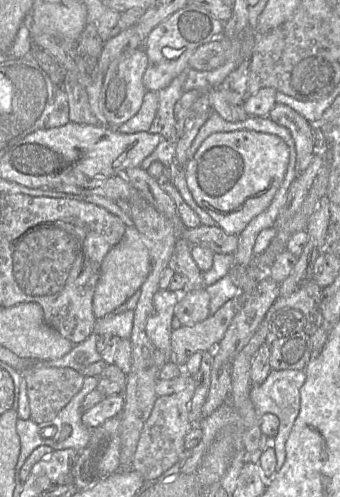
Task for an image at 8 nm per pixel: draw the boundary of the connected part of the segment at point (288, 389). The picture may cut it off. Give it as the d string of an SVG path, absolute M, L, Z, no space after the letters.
M271 370L266 380L258 385L253 385L250 391L250 399L254 405L256 413L262 417L266 413L275 414L280 421L277 435L270 439L270 446L276 453L276 471L278 472L286 460L286 442L291 429L300 411L300 388L306 380L305 370Z

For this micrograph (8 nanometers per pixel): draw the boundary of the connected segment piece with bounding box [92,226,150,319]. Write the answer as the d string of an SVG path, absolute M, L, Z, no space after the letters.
M126 226L121 241L105 256L97 282L92 308L96 317L102 318L127 301L144 283L150 270L150 254L141 233L135 226Z

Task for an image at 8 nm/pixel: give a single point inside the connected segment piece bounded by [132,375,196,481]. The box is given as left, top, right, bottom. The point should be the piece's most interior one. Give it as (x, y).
(161, 443)

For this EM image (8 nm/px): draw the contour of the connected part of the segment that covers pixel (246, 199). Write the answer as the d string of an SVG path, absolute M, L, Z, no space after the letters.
M252 130L213 133L202 142L194 157L185 165L187 186L195 202L215 220L223 231L238 236L253 218L271 204L285 177L289 156L287 144L274 134Z

